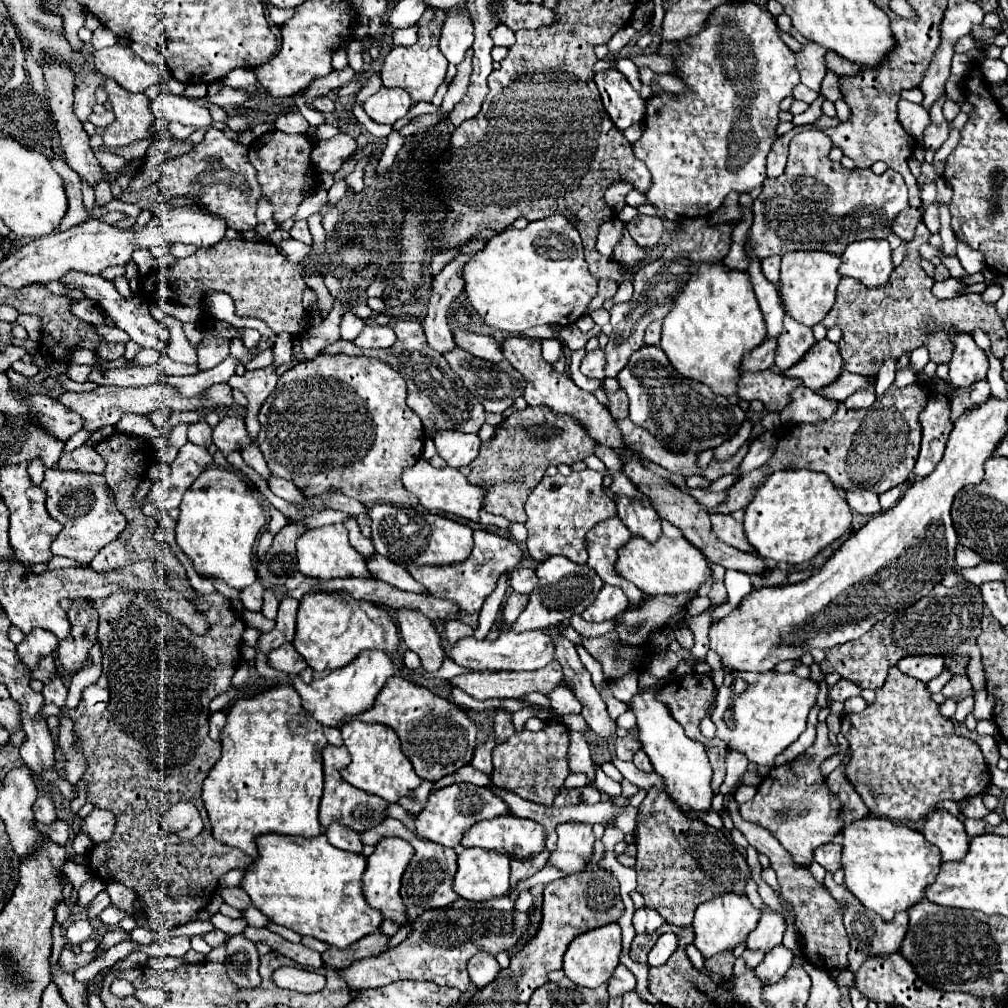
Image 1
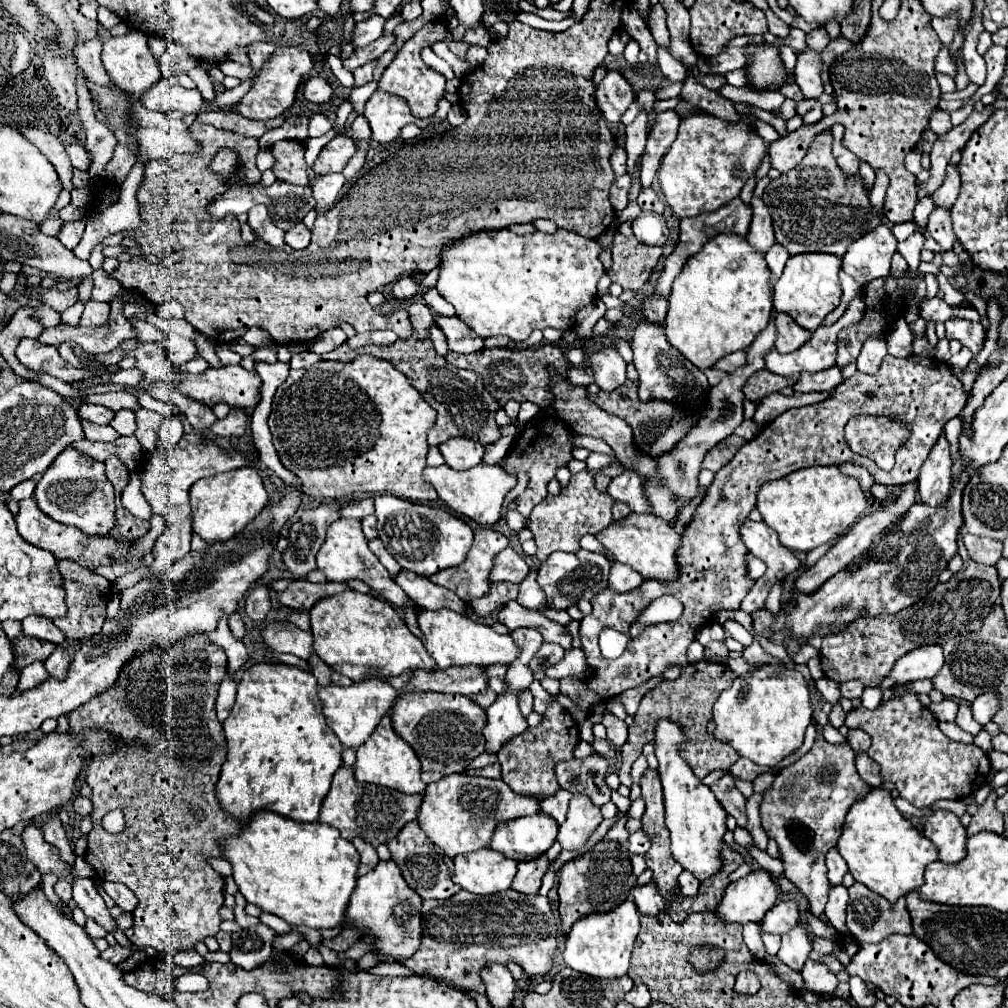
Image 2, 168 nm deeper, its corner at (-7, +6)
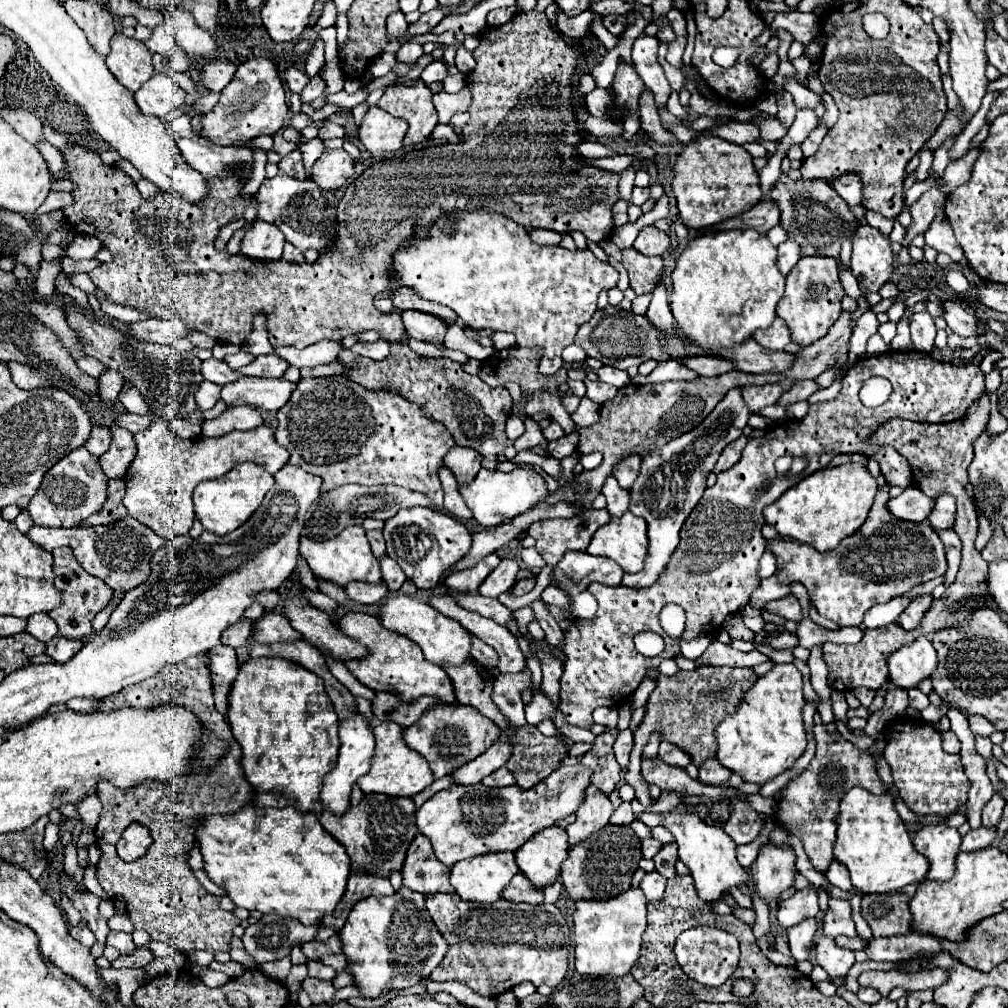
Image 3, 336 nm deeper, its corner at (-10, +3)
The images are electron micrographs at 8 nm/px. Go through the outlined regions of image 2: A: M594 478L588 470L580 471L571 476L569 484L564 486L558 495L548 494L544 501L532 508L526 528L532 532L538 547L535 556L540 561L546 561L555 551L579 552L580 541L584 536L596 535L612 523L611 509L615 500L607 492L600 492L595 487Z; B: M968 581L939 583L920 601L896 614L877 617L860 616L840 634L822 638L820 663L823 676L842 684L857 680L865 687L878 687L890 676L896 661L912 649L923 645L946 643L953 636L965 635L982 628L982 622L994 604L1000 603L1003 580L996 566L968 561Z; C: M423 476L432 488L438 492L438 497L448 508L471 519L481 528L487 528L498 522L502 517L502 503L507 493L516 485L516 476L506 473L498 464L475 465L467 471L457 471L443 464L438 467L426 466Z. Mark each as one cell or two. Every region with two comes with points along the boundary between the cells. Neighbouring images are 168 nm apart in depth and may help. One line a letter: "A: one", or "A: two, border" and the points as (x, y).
A: one
B: one
C: one

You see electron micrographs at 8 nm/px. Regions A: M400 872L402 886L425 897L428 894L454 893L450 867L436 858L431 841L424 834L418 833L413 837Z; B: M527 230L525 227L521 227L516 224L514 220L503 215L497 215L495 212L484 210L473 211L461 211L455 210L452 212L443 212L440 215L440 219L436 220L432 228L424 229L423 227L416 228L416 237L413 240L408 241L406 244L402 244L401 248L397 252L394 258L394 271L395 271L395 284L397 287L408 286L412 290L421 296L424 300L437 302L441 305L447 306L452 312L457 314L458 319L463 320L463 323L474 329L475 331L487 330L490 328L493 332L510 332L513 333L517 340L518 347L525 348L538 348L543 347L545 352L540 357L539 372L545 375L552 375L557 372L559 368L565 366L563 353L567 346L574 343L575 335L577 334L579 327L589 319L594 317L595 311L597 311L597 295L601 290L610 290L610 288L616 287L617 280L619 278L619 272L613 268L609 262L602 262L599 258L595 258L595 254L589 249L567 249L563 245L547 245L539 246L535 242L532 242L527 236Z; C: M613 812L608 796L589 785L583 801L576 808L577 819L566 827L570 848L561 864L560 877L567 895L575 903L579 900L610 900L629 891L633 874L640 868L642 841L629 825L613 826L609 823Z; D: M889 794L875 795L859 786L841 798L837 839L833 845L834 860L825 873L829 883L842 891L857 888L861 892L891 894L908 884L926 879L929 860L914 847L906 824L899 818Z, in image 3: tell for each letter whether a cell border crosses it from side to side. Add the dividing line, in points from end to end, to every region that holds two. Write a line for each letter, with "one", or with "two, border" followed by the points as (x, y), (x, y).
A: one
B: one
C: two, border (608, 822), (586, 839), (570, 847)
D: two, border (834, 859), (840, 861), (848, 870), (850, 882), (853, 886)

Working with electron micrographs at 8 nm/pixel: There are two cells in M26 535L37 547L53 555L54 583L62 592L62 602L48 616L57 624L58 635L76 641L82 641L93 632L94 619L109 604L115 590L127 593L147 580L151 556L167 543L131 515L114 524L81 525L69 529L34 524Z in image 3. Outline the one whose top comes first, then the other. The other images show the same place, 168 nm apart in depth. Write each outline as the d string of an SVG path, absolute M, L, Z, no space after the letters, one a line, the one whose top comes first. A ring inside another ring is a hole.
M131 515L114 524L81 525L69 529L46 528L34 524L26 535L33 544L49 553L53 553L57 548L71 548L77 563L85 569L85 572L104 580L113 591L123 590L124 593L147 580L151 569L151 556L167 543L151 528L132 518Z
M57 548L52 555L54 559L54 583L56 588L62 592L62 602L59 607L51 610L48 616L53 619L54 624L57 624L58 635L82 641L93 632L94 619L109 604L114 591L104 580L85 572L85 569L77 563L71 548Z

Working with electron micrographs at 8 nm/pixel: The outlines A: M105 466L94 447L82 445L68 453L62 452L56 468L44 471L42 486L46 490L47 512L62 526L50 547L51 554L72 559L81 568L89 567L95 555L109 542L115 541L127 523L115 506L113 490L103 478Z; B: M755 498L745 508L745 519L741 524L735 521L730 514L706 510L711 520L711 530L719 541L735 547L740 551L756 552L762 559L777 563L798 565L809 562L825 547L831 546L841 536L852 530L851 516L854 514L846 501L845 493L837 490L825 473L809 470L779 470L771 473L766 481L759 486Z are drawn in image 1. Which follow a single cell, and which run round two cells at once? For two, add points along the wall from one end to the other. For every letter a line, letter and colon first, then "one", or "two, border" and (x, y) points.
A: two, border (56, 468), (79, 471), (102, 474)
B: two, border (742, 524), (744, 537), (754, 551)

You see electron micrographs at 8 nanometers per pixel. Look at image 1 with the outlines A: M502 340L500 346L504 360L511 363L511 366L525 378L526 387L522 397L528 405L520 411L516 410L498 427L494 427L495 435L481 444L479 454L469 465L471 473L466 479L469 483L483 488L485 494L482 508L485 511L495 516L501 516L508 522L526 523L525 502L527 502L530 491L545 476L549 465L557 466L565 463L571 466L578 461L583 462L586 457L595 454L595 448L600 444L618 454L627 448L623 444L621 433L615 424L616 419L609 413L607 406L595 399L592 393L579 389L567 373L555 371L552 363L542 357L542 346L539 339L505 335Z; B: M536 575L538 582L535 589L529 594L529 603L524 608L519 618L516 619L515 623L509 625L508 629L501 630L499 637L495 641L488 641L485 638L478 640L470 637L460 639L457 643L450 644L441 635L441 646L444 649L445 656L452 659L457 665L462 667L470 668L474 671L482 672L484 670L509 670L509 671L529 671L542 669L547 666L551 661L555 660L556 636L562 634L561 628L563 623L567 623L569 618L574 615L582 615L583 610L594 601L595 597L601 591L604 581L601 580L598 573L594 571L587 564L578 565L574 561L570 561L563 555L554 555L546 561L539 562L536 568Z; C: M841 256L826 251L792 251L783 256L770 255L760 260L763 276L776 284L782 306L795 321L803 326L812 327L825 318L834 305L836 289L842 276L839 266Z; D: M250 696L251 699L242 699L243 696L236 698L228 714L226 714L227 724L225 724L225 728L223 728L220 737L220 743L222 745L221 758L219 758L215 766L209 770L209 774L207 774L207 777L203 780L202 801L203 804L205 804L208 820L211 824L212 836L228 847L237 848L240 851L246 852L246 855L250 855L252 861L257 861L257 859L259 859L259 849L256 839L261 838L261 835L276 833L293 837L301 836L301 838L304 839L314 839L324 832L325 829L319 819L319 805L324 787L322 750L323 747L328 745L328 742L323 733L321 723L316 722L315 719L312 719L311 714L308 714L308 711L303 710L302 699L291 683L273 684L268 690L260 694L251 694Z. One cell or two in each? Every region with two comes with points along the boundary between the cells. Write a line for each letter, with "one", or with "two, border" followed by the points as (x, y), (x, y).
A: two, border (528, 404), (545, 405), (554, 412), (570, 414), (600, 443)
B: two, border (561, 624), (554, 623), (523, 632), (514, 632), (508, 629)
C: two, border (782, 256), (779, 261), (777, 285)
D: one

